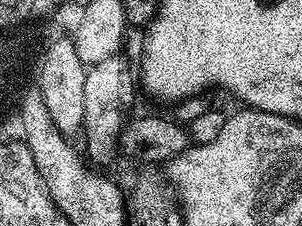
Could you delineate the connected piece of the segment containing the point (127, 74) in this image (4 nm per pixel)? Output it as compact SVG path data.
M117 54L106 58L102 62L91 65L86 74L84 100L82 101L82 106L84 107L83 131L85 133L88 132L88 152L86 148L87 159L96 166L104 166L100 164L110 163L111 160L115 158L116 152L118 156L118 144L116 139L130 119L130 113L128 113L128 111L132 108L132 99L135 98L136 92L138 93L137 85L134 83L133 69L132 72L128 69L128 64L122 57L123 55Z

